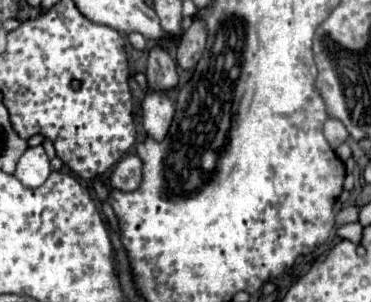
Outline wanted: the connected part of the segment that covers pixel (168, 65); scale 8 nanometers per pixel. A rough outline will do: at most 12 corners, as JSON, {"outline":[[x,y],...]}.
{"outline":[[160,44],[150,50],[146,78],[154,90],[178,84],[176,62]]}

